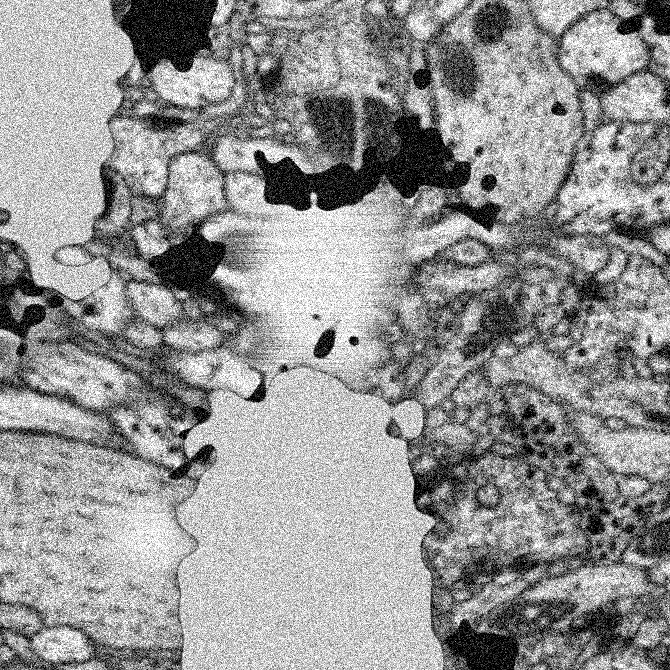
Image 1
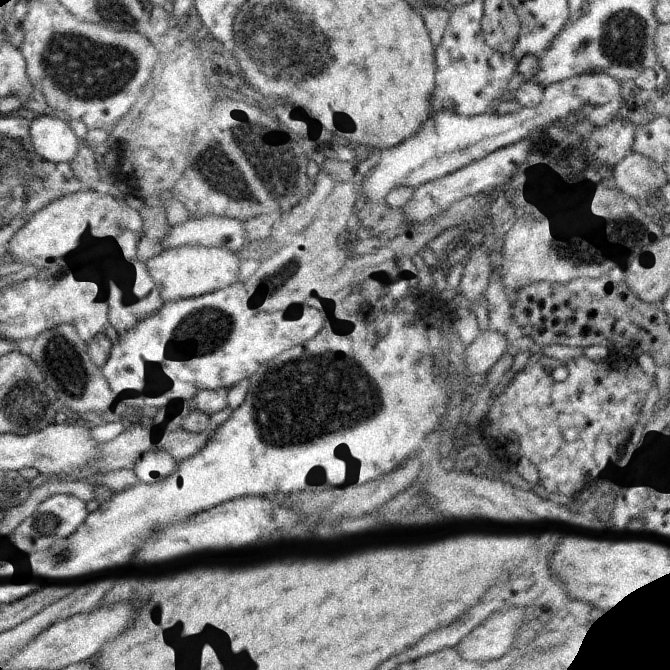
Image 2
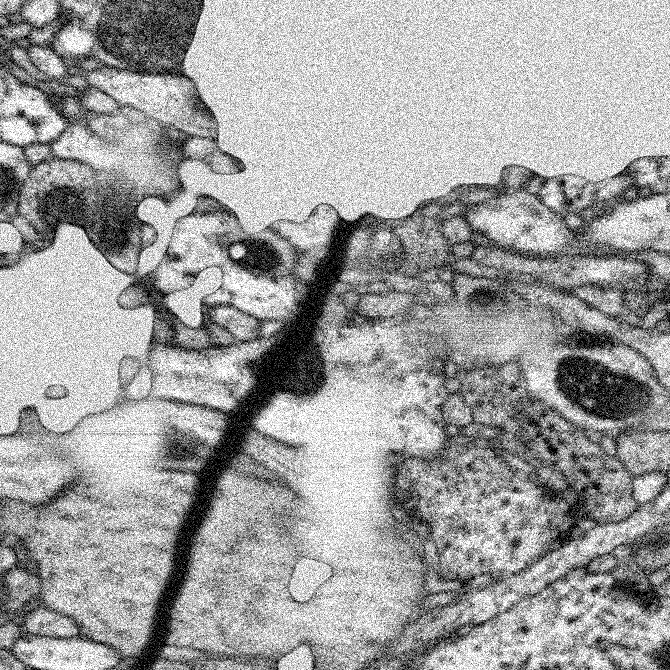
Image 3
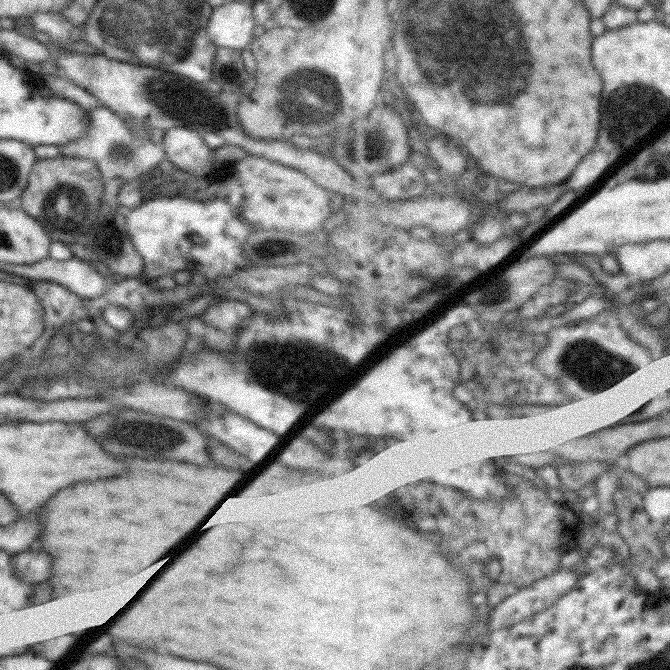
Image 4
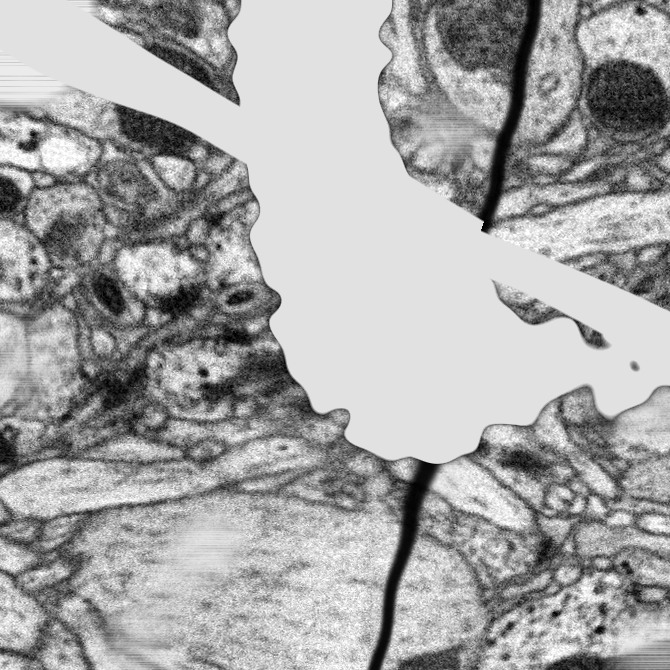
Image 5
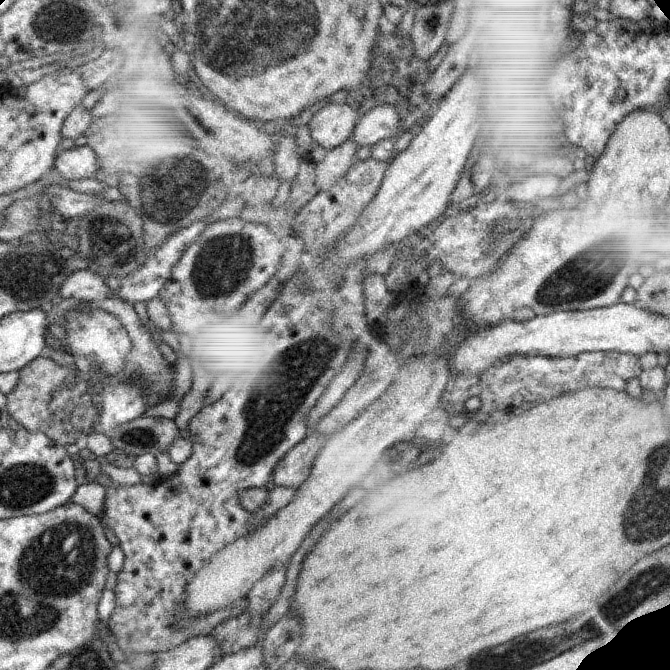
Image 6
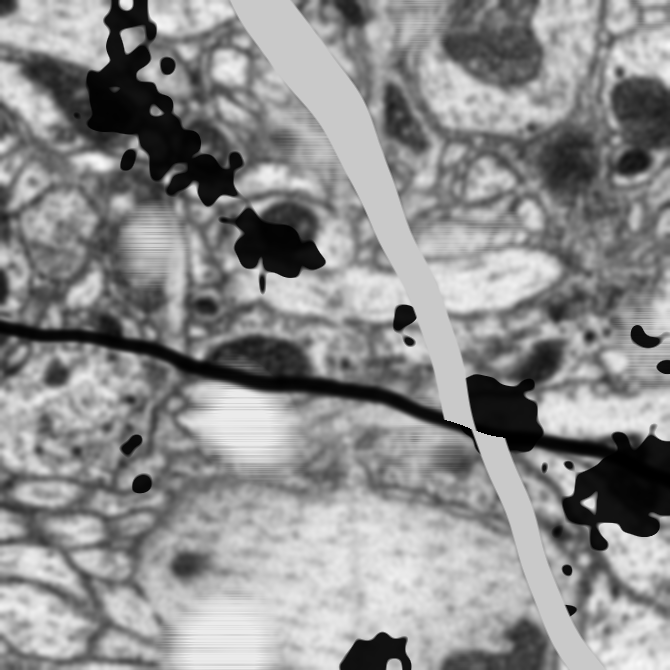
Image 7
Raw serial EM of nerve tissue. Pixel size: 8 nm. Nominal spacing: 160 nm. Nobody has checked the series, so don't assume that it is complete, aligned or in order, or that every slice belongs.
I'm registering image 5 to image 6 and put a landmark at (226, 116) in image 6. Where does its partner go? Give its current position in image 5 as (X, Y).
(421, 71)

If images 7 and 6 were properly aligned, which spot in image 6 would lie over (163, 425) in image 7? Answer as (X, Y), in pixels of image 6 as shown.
(274, 513)

